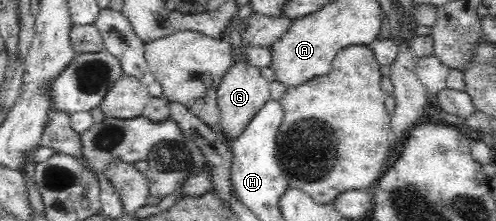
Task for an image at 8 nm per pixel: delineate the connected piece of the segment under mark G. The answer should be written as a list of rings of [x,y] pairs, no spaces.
[[[243,60],[236,61],[230,66],[230,70],[224,74],[220,86],[218,86],[219,119],[215,129],[219,129],[227,140],[235,141],[246,128],[250,119],[271,99],[270,83],[260,75],[260,68],[248,66]]]

